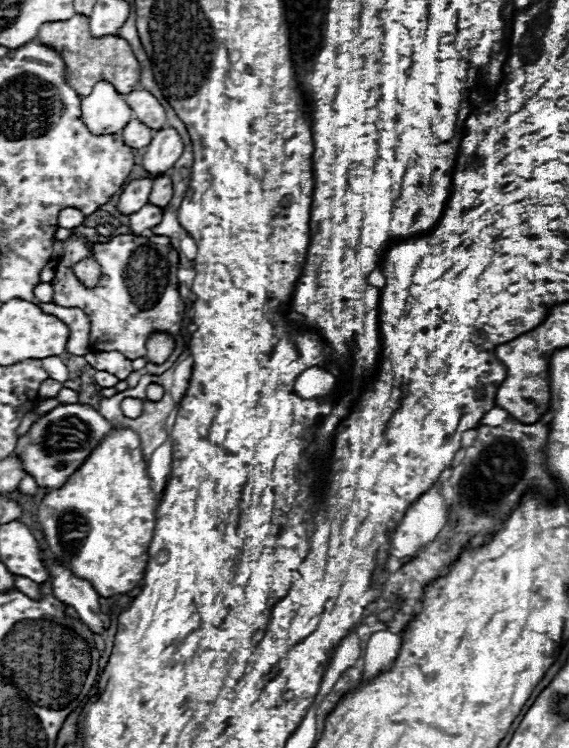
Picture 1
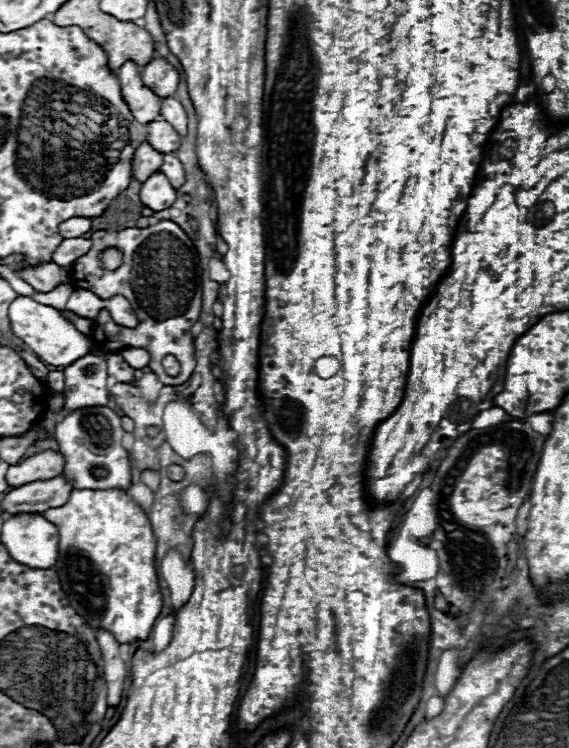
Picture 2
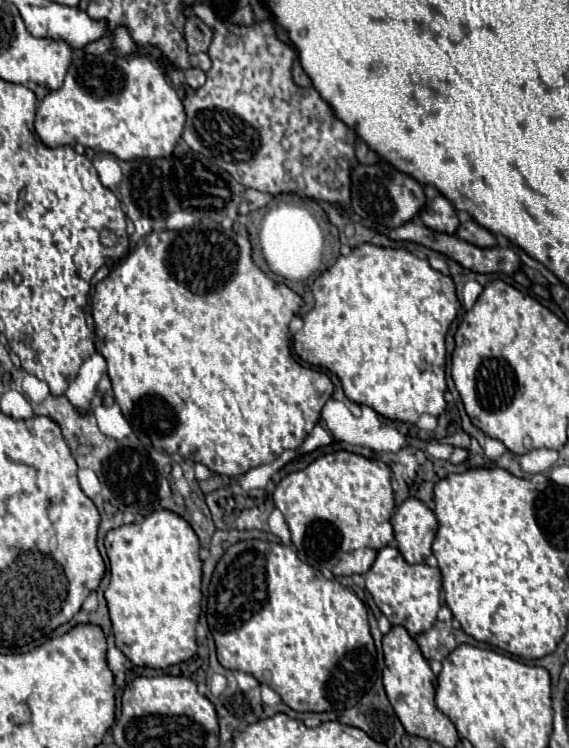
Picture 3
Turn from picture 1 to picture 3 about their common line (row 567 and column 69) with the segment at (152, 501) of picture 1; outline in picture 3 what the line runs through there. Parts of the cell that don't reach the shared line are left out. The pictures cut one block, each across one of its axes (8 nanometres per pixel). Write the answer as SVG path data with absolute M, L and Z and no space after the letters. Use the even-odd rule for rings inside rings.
M74 50L72 52L72 64L66 72L66 78L64 78L64 86L58 88L58 90L52 90L50 94L46 94L46 98L38 104L36 108L36 122L34 122L34 128L36 128L36 134L40 136L40 140L48 146L48 148L56 148L56 146L76 146L76 144L82 144L84 148L92 148L96 152L108 152L108 154L114 154L116 158L120 160L132 160L132 158L164 158L164 156L170 156L174 146L176 146L176 140L180 138L182 134L182 128L184 128L184 120L186 120L186 114L184 114L184 108L182 108L182 100L178 96L178 92L168 84L164 72L160 70L160 66L148 58L148 56L116 56L112 52L104 52L104 54L86 54L84 50Z

